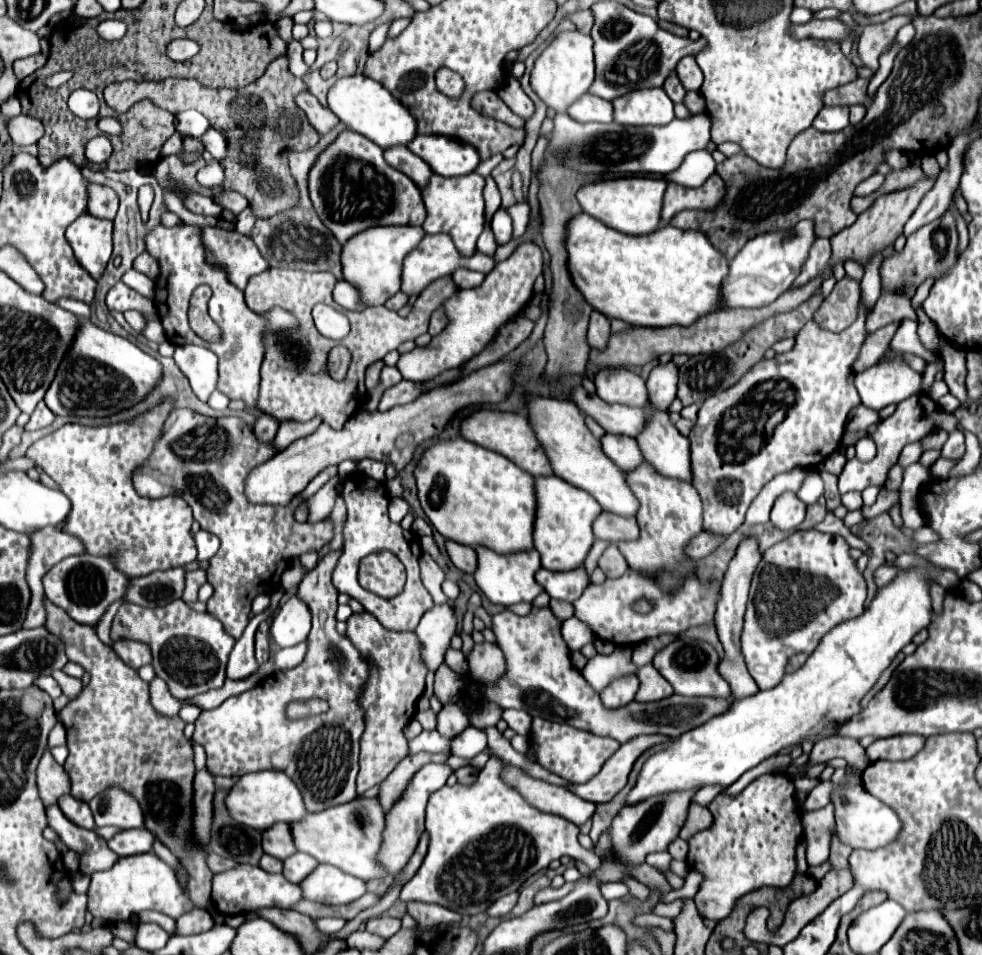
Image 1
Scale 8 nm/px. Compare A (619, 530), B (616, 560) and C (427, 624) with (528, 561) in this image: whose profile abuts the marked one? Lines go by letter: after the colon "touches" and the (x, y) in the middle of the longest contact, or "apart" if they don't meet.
A: apart
B: apart
C: apart

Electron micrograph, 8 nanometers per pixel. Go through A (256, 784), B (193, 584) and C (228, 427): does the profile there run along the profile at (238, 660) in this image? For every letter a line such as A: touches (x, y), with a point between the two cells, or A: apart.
A: apart
B: apart
C: touches (244, 629)

